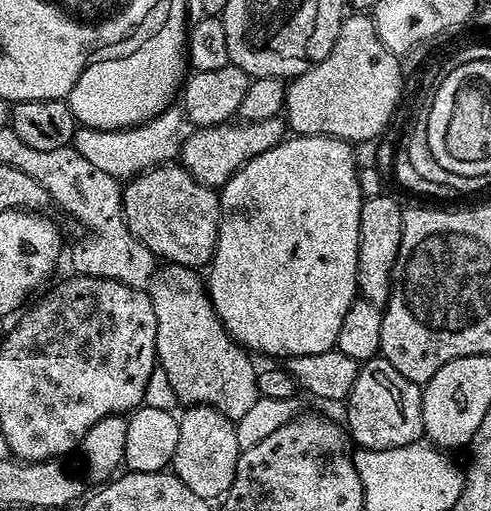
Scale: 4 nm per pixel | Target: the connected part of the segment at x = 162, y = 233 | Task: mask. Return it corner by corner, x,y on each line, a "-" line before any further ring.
169,163
158,165
155,169
148,169
131,178
123,186
123,196
125,219
130,231
157,259
167,259
174,264
191,267
204,267
211,262
220,230
220,195
213,186
198,183
194,175
184,170
183,165

